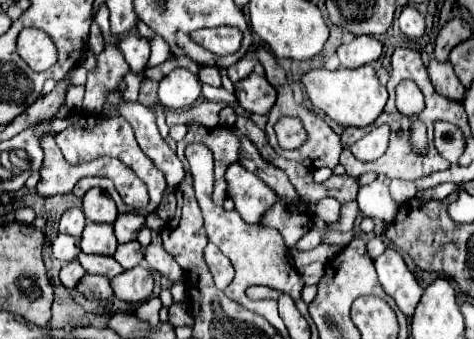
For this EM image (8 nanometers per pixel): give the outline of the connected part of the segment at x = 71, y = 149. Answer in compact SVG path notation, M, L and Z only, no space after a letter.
M123 117L105 119L103 129L81 131L79 135L57 135L55 141L57 141L61 153L65 155L65 159L67 159L71 165L81 165L81 163L93 161L93 159L103 157L103 155L111 155L111 157L121 159L123 163L127 163L127 165L139 175L139 179L141 179L141 181L147 185L147 189L149 189L149 195L151 195L151 211L145 209L145 215L147 215L147 213L153 213L153 211L159 207L167 183L165 183L165 179L163 179L163 173L147 159L147 155L143 155L143 151L139 151L139 145L135 143L135 135L133 135L133 131L131 131L131 125L129 125Z

